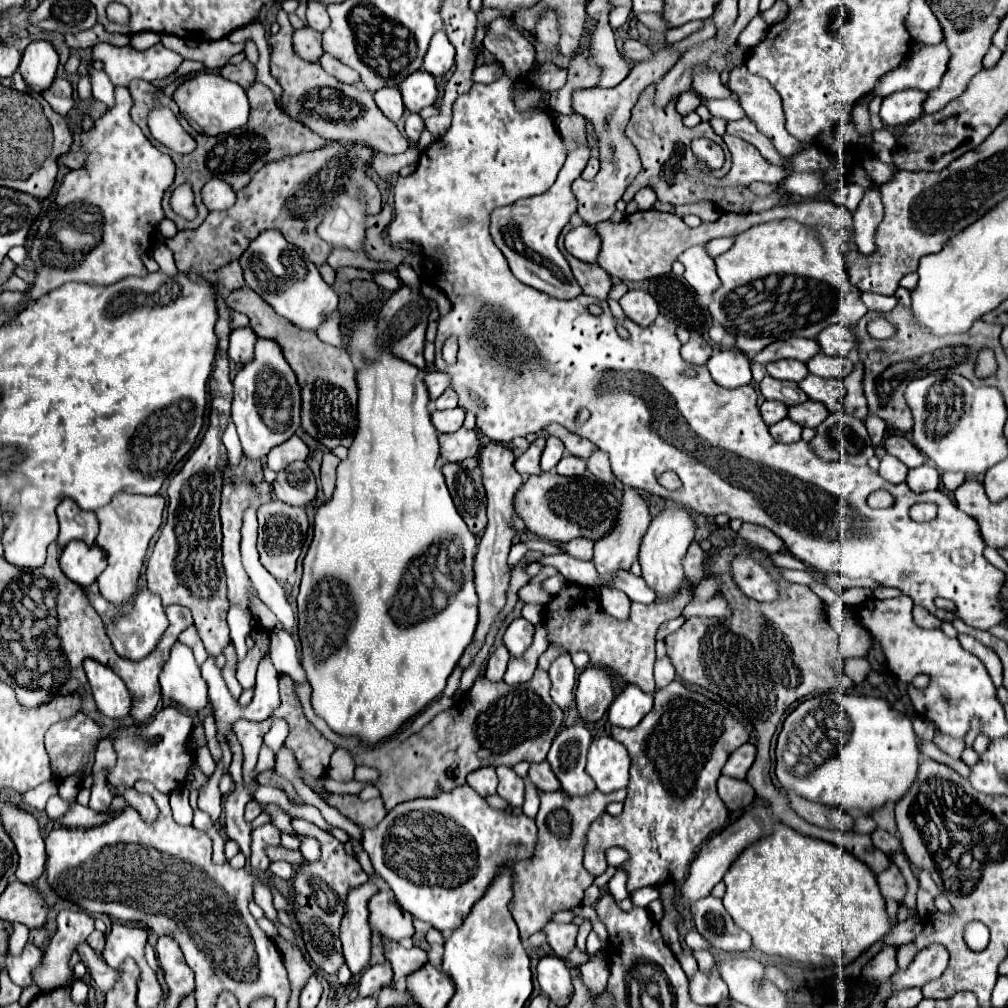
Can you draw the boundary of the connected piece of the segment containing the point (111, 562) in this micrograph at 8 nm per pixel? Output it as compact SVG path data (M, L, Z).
M120 492L112 498L110 504L96 510L100 522L100 534L96 546L106 552L108 566L98 576L100 594L114 606L126 606L132 602L132 596L138 592L138 580L142 574L142 564L146 558L148 544L162 524L164 498L162 496L138 496Z

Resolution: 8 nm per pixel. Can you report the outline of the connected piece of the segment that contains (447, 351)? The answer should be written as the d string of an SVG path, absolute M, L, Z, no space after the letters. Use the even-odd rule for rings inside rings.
M450 337L444 343L442 349L442 357L448 364L453 364L456 361L458 352L458 343L455 337Z

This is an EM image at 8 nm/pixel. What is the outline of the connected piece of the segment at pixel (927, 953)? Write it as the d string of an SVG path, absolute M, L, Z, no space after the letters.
M930 944L918 952L916 960L912 960L912 964L904 972L900 970L890 980L896 990L910 986L920 988L928 980L940 978L946 968L948 968L948 950L940 944Z

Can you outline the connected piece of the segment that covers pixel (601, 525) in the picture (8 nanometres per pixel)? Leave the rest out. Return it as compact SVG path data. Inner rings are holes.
M542 472L540 476L530 476L514 496L514 512L524 520L526 528L546 540L570 542L578 536L592 540L602 538L610 532L618 514L618 500L612 492L590 478L568 478L556 472Z

